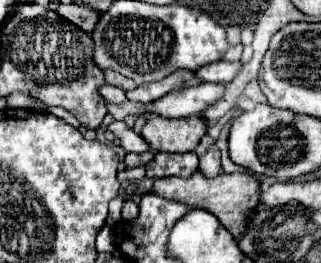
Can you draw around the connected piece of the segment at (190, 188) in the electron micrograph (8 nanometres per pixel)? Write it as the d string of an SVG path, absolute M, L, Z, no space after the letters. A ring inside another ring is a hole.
M195 172L187 180L185 178L177 178L177 176L157 178L153 182L151 192L159 194L161 198L167 198L167 200L187 202L189 206L203 208L203 210L211 212L213 216L219 218L223 228L227 228L235 238L241 238L241 234L245 232L245 214L259 206L259 182L249 172L219 174L215 178L207 178L201 172ZM249 184L251 184L251 196L249 196ZM249 200L251 200L251 204L249 204Z

